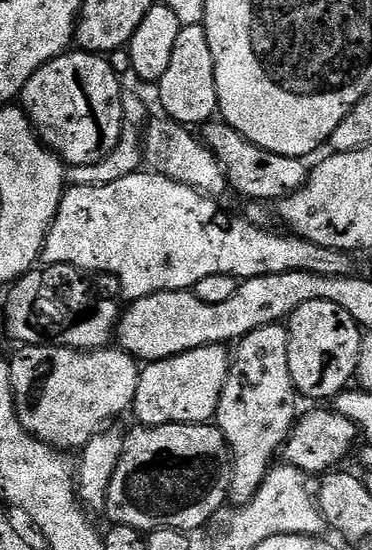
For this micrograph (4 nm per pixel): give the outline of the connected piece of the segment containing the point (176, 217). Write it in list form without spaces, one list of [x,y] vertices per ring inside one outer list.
[[[143,169],[136,174],[121,177],[120,180],[113,181],[111,184],[101,184],[99,186],[68,186],[64,190],[63,196],[59,201],[59,208],[51,221],[51,227],[47,230],[44,237],[41,259],[44,264],[50,265],[60,263],[61,265],[69,265],[84,273],[92,273],[91,271],[100,271],[103,275],[112,275],[119,282],[119,287],[123,290],[123,295],[127,301],[144,299],[150,295],[156,295],[162,291],[190,291],[196,285],[197,281],[202,281],[204,277],[217,277],[218,275],[232,275],[237,281],[244,279],[252,279],[253,277],[265,277],[273,273],[293,273],[294,271],[308,271],[309,273],[317,273],[325,277],[348,277],[355,267],[355,263],[350,254],[337,249],[325,249],[325,245],[313,245],[313,241],[305,241],[297,235],[290,233],[282,233],[278,235],[275,231],[266,231],[266,226],[251,222],[246,217],[234,219],[231,215],[226,215],[221,208],[218,207],[214,198],[208,197],[202,191],[196,191],[194,187],[173,181],[164,175],[156,175],[150,170]]]

